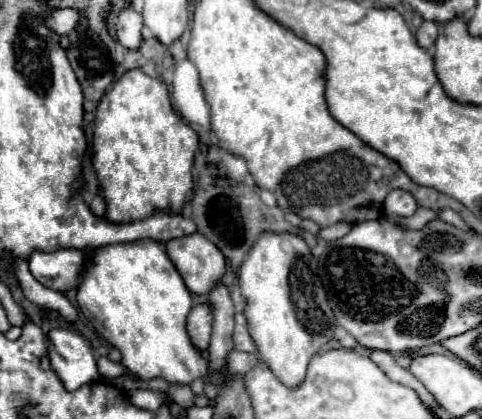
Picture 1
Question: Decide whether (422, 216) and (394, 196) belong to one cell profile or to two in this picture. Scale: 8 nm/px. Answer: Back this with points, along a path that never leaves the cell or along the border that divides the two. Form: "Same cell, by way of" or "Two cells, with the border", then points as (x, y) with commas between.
Two cells, with the border (395, 219), (398, 217), (410, 217), (410, 215), (413, 215), (416, 212), (416, 209), (419, 206)

